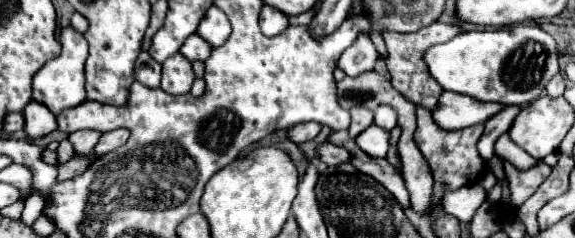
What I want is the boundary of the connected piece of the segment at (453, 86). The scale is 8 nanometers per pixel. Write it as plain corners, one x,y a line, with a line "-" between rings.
513,26
511,30
471,30
425,52
431,76
451,92
473,96
481,102
529,104
543,96
547,82
559,72
555,40
539,26

